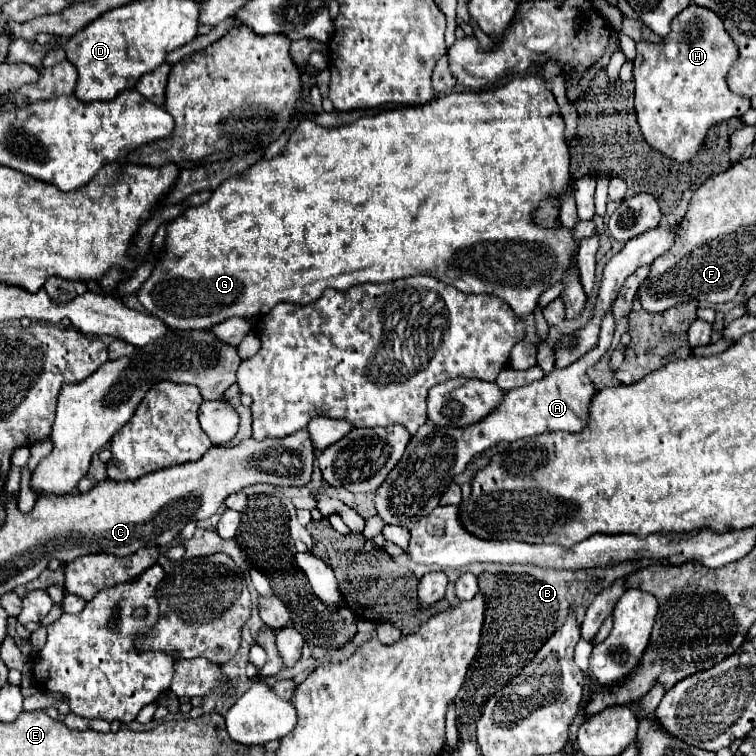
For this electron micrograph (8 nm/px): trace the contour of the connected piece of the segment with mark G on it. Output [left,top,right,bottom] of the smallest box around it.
[138,76,594,330]

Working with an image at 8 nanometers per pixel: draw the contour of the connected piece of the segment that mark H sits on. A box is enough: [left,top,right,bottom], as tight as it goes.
[634,4,750,162]

